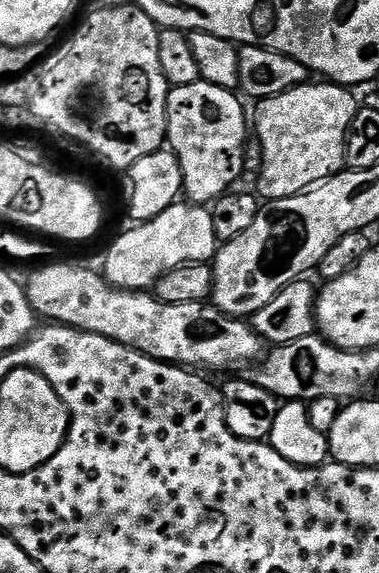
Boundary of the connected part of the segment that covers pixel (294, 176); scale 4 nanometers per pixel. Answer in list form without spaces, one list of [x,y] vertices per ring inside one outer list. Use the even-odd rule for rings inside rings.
[[[310,81],[256,104],[255,140],[262,147],[262,165],[255,191],[262,200],[302,195],[341,172],[345,167],[345,138],[359,110],[353,94],[340,83]]]

